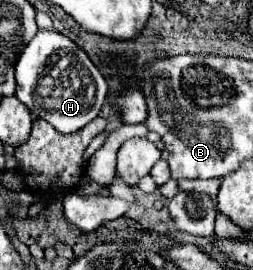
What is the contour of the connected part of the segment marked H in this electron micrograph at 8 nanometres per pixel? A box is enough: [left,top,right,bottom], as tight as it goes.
[16,30,108,134]

